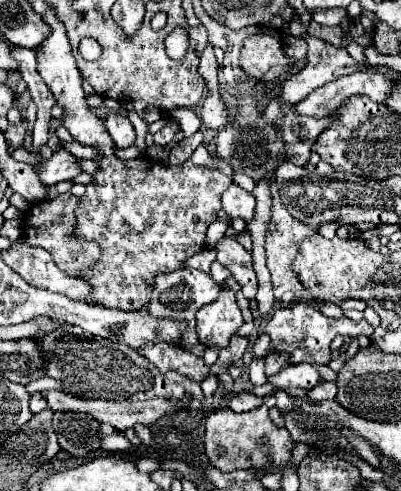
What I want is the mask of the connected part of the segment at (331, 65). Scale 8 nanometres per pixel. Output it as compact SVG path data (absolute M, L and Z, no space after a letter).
M302 35L300 39L304 39L306 45L308 45L308 63L302 68L302 71L294 73L292 79L288 79L286 83L282 83L276 89L276 93L270 91L266 99L274 99L276 97L276 99L282 99L284 103L292 103L294 105L294 103L300 103L302 99L306 99L306 95L310 95L310 91L322 87L324 83L330 83L330 81L334 81L338 77L344 77L344 75L350 75L354 71L360 71L360 69L370 67L370 61L368 59L354 61L344 47L338 49L338 47L332 47L330 43L326 43L322 39L314 39L314 37L306 37L306 35Z

